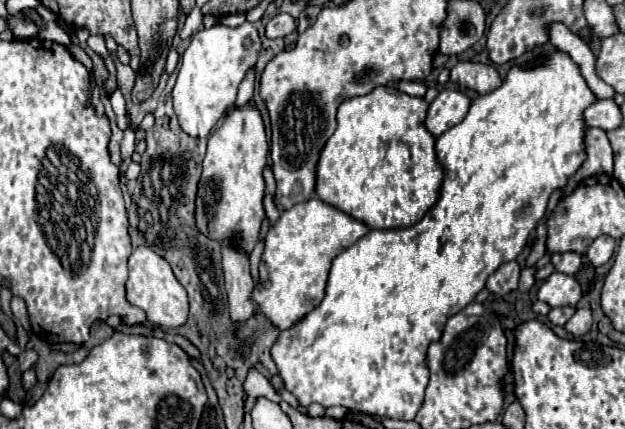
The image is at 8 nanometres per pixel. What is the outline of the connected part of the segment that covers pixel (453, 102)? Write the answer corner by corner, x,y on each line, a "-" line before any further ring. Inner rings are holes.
444,89
440,95
430,103
428,115
426,115
426,127
434,137
440,137
444,131
454,127
464,119
468,113
470,99
462,91
456,89

